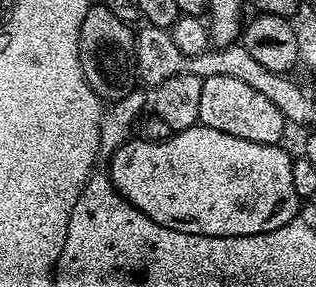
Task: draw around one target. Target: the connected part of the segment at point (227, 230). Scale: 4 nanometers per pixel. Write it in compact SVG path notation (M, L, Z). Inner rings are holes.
M198 126L175 132L163 142L147 142L140 138L126 140L112 153L113 161L107 175L120 196L147 214L147 218L159 222L159 226L200 236L267 234L291 222L299 207L299 197L291 182L294 157L283 149L281 144L247 142L247 138L223 134L223 130Z

